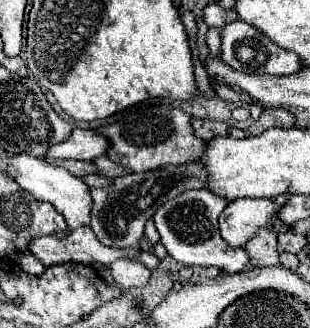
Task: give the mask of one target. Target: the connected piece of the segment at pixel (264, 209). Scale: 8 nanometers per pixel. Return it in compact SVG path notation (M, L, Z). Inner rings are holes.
M243 198L229 202L219 218L221 238L229 246L245 246L257 236L261 228L273 224L273 218L279 214L281 206L273 200L263 198Z

